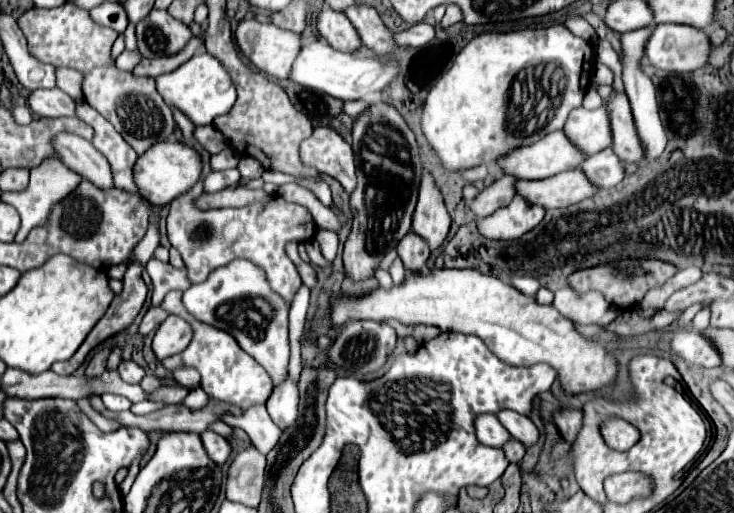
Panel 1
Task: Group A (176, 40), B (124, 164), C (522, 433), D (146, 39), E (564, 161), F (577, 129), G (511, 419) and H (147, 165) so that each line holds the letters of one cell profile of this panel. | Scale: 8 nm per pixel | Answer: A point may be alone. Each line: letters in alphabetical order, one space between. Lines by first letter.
A D
B
C G
E
F
H

